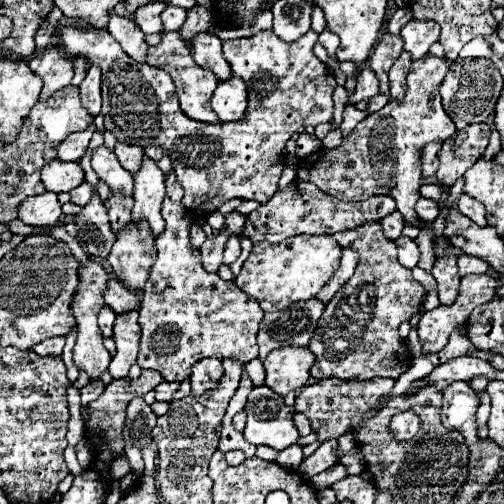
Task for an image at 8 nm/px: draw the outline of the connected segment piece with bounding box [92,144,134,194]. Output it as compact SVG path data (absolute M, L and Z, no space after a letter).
M104 144L92 152L92 168L96 170L98 178L102 178L110 186L110 190L122 192L122 194L132 194L132 188L134 188L132 174L128 174L120 166L116 154L112 150L108 150Z

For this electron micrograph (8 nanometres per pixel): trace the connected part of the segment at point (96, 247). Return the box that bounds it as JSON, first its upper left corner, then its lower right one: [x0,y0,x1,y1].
[72,196,116,258]

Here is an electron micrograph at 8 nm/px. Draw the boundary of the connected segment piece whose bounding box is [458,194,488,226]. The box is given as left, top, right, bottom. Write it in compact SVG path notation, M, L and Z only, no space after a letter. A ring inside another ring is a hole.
M462 194L458 198L458 210L468 216L470 220L474 220L478 226L486 226L486 216L484 216L484 206L480 202L476 202L474 198L470 198L468 194Z

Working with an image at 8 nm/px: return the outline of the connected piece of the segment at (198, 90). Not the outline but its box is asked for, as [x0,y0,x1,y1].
[144,32,220,124]

